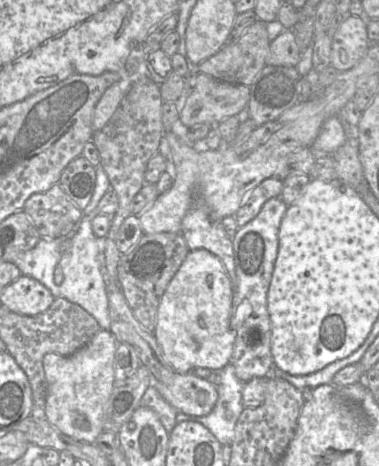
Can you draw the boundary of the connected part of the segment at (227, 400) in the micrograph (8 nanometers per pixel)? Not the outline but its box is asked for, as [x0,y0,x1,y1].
[176,363,244,446]

